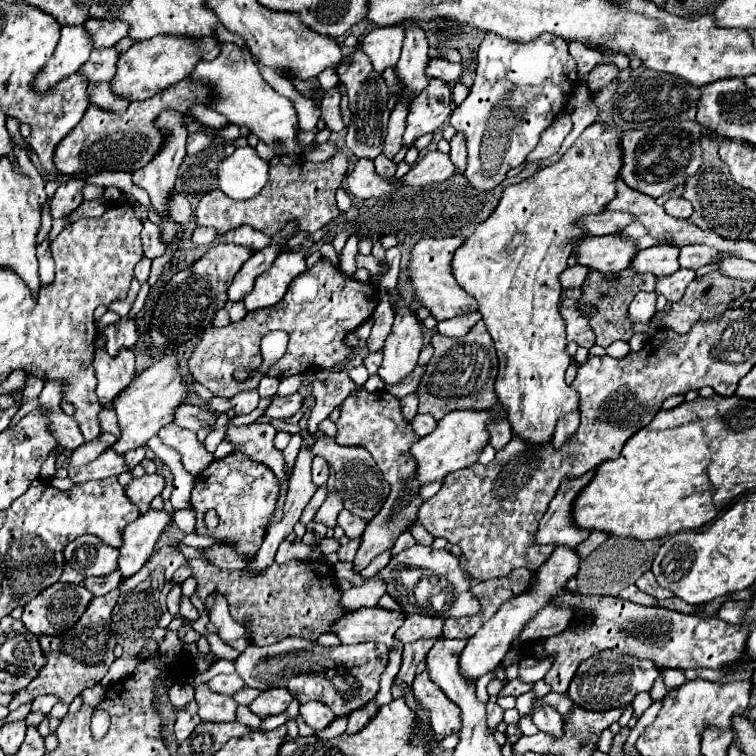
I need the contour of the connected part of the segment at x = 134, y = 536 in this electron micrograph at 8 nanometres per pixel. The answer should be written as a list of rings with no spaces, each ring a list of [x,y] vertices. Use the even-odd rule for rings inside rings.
[[[150,509],[146,515],[140,515],[134,523],[124,529],[124,545],[120,547],[118,569],[122,577],[130,577],[140,571],[140,567],[148,561],[154,551],[154,545],[168,525],[170,515],[166,511]]]

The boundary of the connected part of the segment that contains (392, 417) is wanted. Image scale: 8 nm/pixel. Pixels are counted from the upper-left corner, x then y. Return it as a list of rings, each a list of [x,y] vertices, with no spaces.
[[[358,387],[348,399],[344,399],[340,409],[342,413],[340,413],[340,419],[336,421],[336,429],[338,429],[336,443],[366,447],[372,453],[374,461],[378,463],[384,479],[390,483],[390,495],[382,505],[382,509],[378,511],[378,515],[372,521],[368,521],[368,527],[362,535],[362,543],[352,561],[354,571],[362,571],[378,553],[392,547],[398,535],[404,529],[408,529],[408,525],[416,519],[422,499],[418,497],[420,485],[416,483],[416,477],[414,477],[416,463],[410,455],[410,447],[420,437],[412,431],[410,423],[404,423],[404,415],[400,411],[398,399],[384,389],[370,393],[364,387]]]

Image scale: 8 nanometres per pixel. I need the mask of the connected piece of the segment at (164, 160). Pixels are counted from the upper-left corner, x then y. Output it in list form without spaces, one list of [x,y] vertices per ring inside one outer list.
[[[162,111],[158,117],[156,117],[156,127],[162,131],[164,135],[164,147],[160,147],[160,151],[156,153],[156,159],[152,159],[152,163],[148,163],[148,167],[142,167],[140,171],[134,171],[132,173],[132,181],[146,189],[148,195],[150,195],[150,201],[154,205],[156,211],[164,213],[166,215],[166,197],[170,195],[172,187],[174,187],[174,181],[176,181],[176,175],[178,175],[178,169],[186,157],[186,137],[188,137],[188,131],[184,129],[184,115],[180,115],[178,111]]]

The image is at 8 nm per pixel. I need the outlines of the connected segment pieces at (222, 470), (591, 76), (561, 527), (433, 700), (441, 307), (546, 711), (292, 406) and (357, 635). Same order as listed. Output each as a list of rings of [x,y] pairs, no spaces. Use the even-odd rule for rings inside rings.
[[[230,453],[224,459],[210,463],[198,477],[192,491],[192,509],[196,513],[196,535],[214,537],[220,543],[232,543],[232,549],[250,559],[260,549],[264,531],[274,515],[278,501],[278,479],[262,463],[250,461],[242,453]],[[208,509],[216,509],[220,525],[214,531],[208,531],[202,525],[202,515]]]
[[[596,65],[590,73],[588,73],[588,77],[586,77],[586,85],[590,87],[590,91],[592,93],[596,93],[600,87],[604,87],[608,81],[612,81],[614,77],[618,77],[618,73],[620,73],[620,69],[616,67],[616,65]]]
[[[588,471],[576,479],[564,479],[564,483],[560,483],[560,491],[556,491],[544,517],[540,519],[540,527],[534,537],[538,545],[552,543],[554,547],[576,547],[590,535],[588,531],[582,531],[572,523],[570,509],[574,497],[580,493],[580,487],[584,487],[592,479],[592,473],[594,471]]]
[[[427,669],[414,679],[412,691],[416,699],[430,709],[430,725],[438,737],[448,737],[460,731],[460,707],[430,681]]]
[[[424,237],[420,239],[410,253],[410,261],[408,261],[408,283],[416,295],[416,299],[430,311],[430,315],[436,321],[444,321],[444,319],[452,319],[470,311],[478,309],[476,299],[472,299],[454,279],[452,269],[450,269],[450,261],[454,251],[462,245],[464,237],[444,237],[444,239],[432,239],[432,237]]]
[[[550,705],[538,707],[532,715],[532,721],[540,731],[544,731],[548,735],[564,735],[564,721],[558,715],[558,711]]]
[[[300,393],[286,395],[286,397],[274,395],[270,399],[270,405],[264,409],[264,415],[268,419],[284,419],[284,417],[294,415],[300,409],[300,405],[302,405],[302,395]]]
[[[380,607],[358,609],[354,613],[346,613],[336,623],[332,623],[332,633],[344,645],[354,643],[384,643],[388,649],[395,647],[394,633],[402,625],[404,613],[392,613]]]

